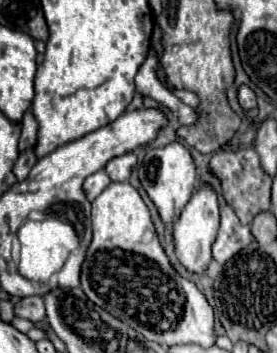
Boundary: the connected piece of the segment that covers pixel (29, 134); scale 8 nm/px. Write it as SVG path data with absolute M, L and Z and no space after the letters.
M27 112L23 116L23 122L21 122L21 138L19 138L19 150L27 150L27 148L33 148L35 146L35 140L37 140L37 122L33 118L31 112Z

